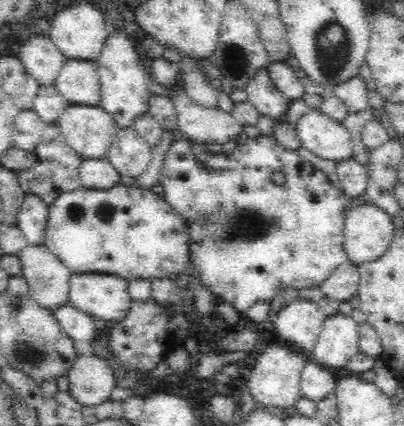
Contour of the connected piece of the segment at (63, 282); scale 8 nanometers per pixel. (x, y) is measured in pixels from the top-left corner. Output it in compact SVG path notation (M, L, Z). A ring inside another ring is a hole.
M25 246L18 254L22 260L24 280L39 306L48 309L70 302L72 272L45 246Z

